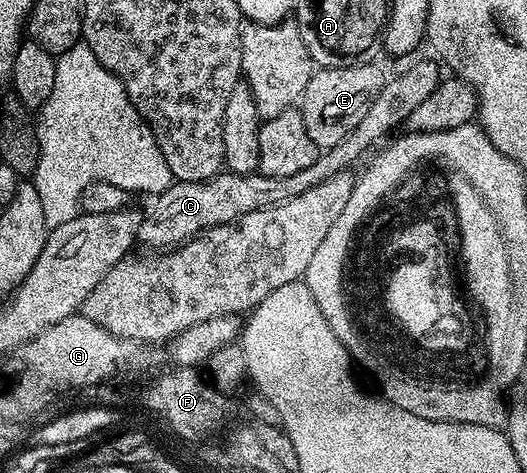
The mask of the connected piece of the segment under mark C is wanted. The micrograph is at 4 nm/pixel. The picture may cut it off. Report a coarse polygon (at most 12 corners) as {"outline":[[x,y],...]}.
{"outline":[[436,61],[390,77],[367,116],[295,176],[174,181],[138,241],[168,252],[212,226],[344,175],[443,80]]}

